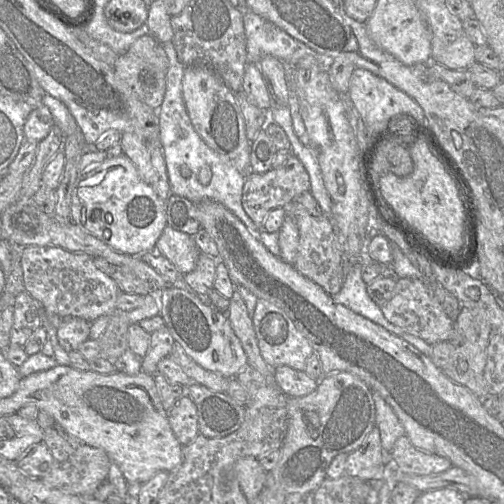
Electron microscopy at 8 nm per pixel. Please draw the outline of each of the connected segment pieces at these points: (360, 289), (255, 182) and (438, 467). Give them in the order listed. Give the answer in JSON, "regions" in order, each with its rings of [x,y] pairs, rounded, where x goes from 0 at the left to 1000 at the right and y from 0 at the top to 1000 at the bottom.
{"regions":[[[[710,518],[688,534],[677,575],[669,583],[657,585],[663,599],[679,603],[700,619],[762,649],[851,708],[857,683],[804,659],[764,631],[754,607],[728,581],[728,562],[722,560],[716,548],[718,530],[716,518]]],[[[575,310],[556,331],[538,333],[524,343],[494,341],[486,349],[480,379],[480,409],[494,433],[512,452],[522,452],[532,423],[548,413],[565,413],[593,385],[615,373],[615,353],[597,319]]],[[[804,861],[786,873],[774,901],[784,931],[812,942],[865,940],[897,925],[887,909],[821,887]]]]}

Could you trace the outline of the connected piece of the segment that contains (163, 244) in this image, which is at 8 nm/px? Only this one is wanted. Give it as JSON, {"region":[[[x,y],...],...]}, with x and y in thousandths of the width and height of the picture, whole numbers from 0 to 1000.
{"region":[[[333,448],[312,476],[306,500],[327,508],[363,546],[385,536],[397,504],[383,468]]]}

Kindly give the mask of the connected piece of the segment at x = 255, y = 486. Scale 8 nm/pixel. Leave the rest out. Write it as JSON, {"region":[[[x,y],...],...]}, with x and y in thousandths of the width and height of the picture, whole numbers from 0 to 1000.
{"region":[[[502,907],[472,911],[466,923],[470,950],[492,996],[506,992],[526,966],[530,937],[516,913]]]}

